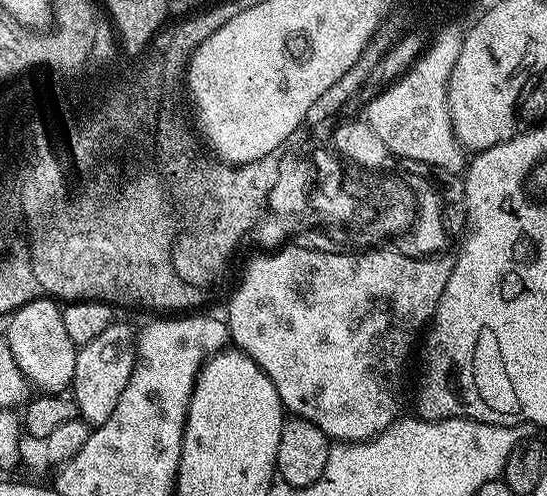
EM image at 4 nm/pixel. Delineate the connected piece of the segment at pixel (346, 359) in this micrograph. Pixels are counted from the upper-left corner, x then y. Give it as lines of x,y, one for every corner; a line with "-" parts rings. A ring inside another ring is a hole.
347,209
347,250
344,253
333,254
333,253
321,253
317,247
311,247
311,249
295,249
299,247
282,247
278,249
276,252
271,254
261,253
257,255
257,257
253,257
249,262
245,265
245,274
241,277
241,286
238,287
237,290
233,293
233,298
229,301
229,317
227,316
227,324
229,327
229,336
231,338
232,344
236,346
236,348
240,349
241,352
253,360
263,370
263,372
267,375
267,379
271,379
271,383
275,383
275,391
279,391
279,399
281,400
281,404
285,406
286,410
294,418
309,421
315,427
319,427
319,431
323,431
326,437
332,439
337,443
352,443
355,441
370,441
372,437
377,436
378,433
382,433
385,429
389,428
390,425
393,424
394,421
398,420
402,416
401,413
401,404
404,403
405,397
401,394
401,388
405,385
405,360
408,359
409,356
413,353
413,344
418,344
419,334
428,326
434,311
437,309
437,304
439,303
439,299
443,295
443,287
447,287
447,279
437,279
437,289
433,289
433,291
421,291
421,289
417,289
417,287
411,287
411,285
405,285
403,281
399,281
399,279
387,279
387,273
379,273
377,269
379,269
379,265
375,263
375,261
380,261
380,258
376,258
376,256
371,254
361,254
355,249
355,225
357,225
357,209

